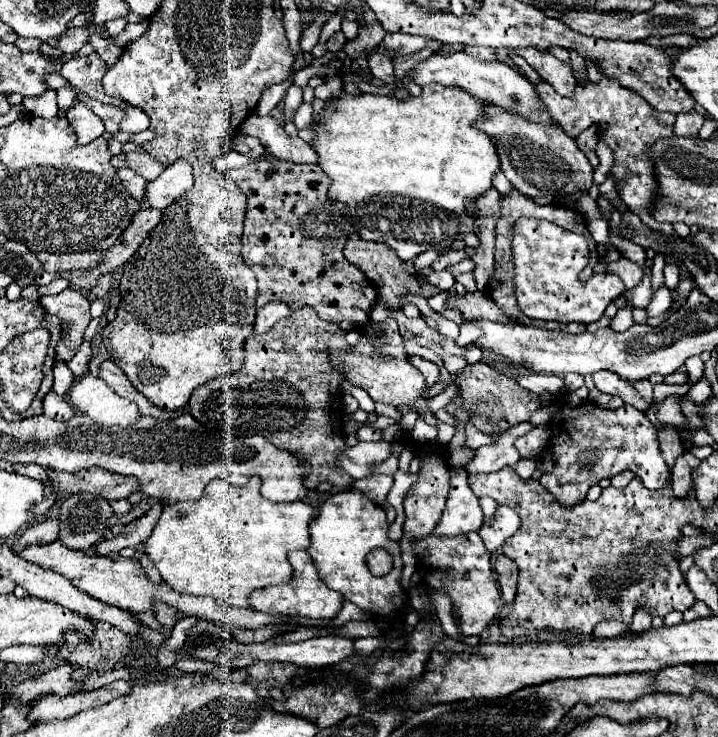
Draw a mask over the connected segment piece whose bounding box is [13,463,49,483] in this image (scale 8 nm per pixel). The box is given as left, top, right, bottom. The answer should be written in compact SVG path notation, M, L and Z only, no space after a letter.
M15 463L15 465L13 465L13 469L15 469L15 473L25 475L25 477L31 477L31 479L37 479L37 481L41 481L41 483L47 483L47 481L49 481L49 477L47 477L45 469L43 469L43 467L39 467L39 465L35 465L35 463L31 463L31 465Z

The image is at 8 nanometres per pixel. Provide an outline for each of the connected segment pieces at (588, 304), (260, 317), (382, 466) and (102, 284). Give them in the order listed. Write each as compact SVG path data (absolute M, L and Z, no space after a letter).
M535 217L517 219L513 225L511 249L517 305L529 319L559 323L575 321L587 325L599 321L605 307L625 291L625 285L617 275L593 275L587 283L581 283L578 276L590 258L587 240L551 221Z
M267 303L263 309L257 309L253 331L255 333L267 333L279 319L287 317L291 313L287 303Z
M397 455L387 457L383 463L379 463L379 467L375 467L375 471L373 471L371 475L375 475L375 473L381 473L381 475L393 475L393 473L397 471L397 461L399 461Z
M109 273L109 275L103 275L101 279L99 279L99 285L91 291L95 297L105 297L109 291L111 291L111 285L113 285L113 273Z

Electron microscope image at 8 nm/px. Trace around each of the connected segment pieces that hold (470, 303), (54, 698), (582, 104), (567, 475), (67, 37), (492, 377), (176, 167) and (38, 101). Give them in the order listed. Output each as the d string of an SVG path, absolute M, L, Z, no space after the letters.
M465 293L465 295L453 295L447 299L447 307L459 311L465 319L493 319L499 323L517 323L515 319L509 319L487 293Z
M113 681L111 685L105 685L101 689L95 691L87 691L87 693L73 693L67 697L59 697L59 695L45 695L41 701L37 701L31 707L29 717L39 721L49 721L49 719L67 719L79 711L97 707L97 705L105 705L121 695L127 695L131 691L131 683L129 681Z
M603 77L597 83L579 83L573 91L571 97L561 97L555 89L551 89L545 81L535 85L541 101L543 101L543 109L551 115L551 119L563 127L563 131L577 139L579 133L583 133L585 129L589 129L591 125L597 127L599 133L599 141L605 141L611 151L613 151L613 167L609 171L609 175L617 181L617 193L621 197L621 201L635 213L641 217L641 221L655 229L655 231L663 231L665 235L671 235L673 229L669 223L657 223L651 213L649 213L649 205L655 197L655 175L653 175L653 163L647 159L645 151L659 139L659 137L671 137L673 135L673 127L669 125L661 125L655 117L653 117L653 109L647 101L643 101L639 95L635 95L633 91L621 87L615 79L607 79Z
M543 393L541 407L549 405L555 405L555 415L549 423L549 455L553 461L553 471L543 473L541 485L551 491L561 505L571 507L581 503L591 485L597 485L601 479L611 479L625 469L633 471L647 489L659 489L671 477L671 467L667 467L659 451L657 427L635 407L623 405L619 409L601 409L595 403L571 407L563 395L555 397L551 393Z
M77 27L77 29L67 29L67 33L59 35L57 41L59 41L59 49L63 53L75 53L79 51L85 43L87 43L87 37L89 37L89 31L87 27Z
M473 363L461 369L455 375L455 385L461 399L461 407L469 415L475 429L485 435L503 433L513 425L529 421L529 417L539 409L539 395L527 393L527 389L523 389L511 375L497 371L487 363Z
M179 159L177 163L169 165L155 181L149 181L145 185L145 203L149 209L163 211L191 187L193 187L191 165Z
M45 91L39 97L25 97L23 99L23 105L33 115L39 115L39 117L55 117L57 111L59 111L55 97L57 97L55 91Z

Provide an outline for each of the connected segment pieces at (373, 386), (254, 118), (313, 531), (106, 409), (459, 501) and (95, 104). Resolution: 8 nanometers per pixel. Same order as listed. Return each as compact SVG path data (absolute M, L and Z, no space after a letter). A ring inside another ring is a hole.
M387 317L383 321L383 339L379 341L379 347L375 347L375 343L367 343L367 339L359 339L357 345L347 345L343 349L331 349L327 347L329 359L335 365L335 369L339 369L345 377L345 381L353 383L355 387L365 389L373 401L383 401L389 405L411 405L415 407L417 413L423 413L423 419L429 425L437 423L437 417L429 411L425 411L427 407L427 399L423 399L423 391L427 391L425 379L423 375L407 361L407 353L403 349L403 337L399 335L397 329L397 321ZM375 351L383 351L383 359L375 359Z
M251 113L243 121L239 131L243 135L257 137L265 145L267 153L277 159L285 159L291 163L317 163L317 155L311 145L305 143L301 137L289 137L273 115Z
M347 489L347 491L331 495L321 505L319 515L311 521L311 527L309 527L311 543L307 547L307 553L313 559L317 573L323 579L323 583L327 583L327 587L339 591L347 601L355 603L359 609L375 617L381 617L389 625L397 625L397 621L403 621L407 613L407 611L401 611L405 607L405 593L399 585L403 561L401 561L401 545L399 541L389 539L387 529L389 529L389 523L381 505L367 499L367 495L357 489ZM377 547L387 549L395 559L391 573L383 577L371 575L365 563L367 553Z
M89 371L75 379L73 389L69 391L69 401L77 411L89 415L95 423L129 427L139 419L135 403L113 393L103 379L91 375Z
M451 469L451 491L447 497L445 511L435 525L433 533L443 537L465 535L471 531L479 531L483 525L483 511L479 507L479 499L467 485L465 469Z
M77 91L75 99L81 101L81 103L85 103L91 111L95 111L97 117L103 119L103 123L105 123L105 131L107 131L107 133L113 135L113 133L119 131L119 123L121 123L121 119L125 117L123 111L121 111L119 107L113 107L113 105L107 105L107 103L99 103L99 101L87 97L87 95L81 93L81 91Z

